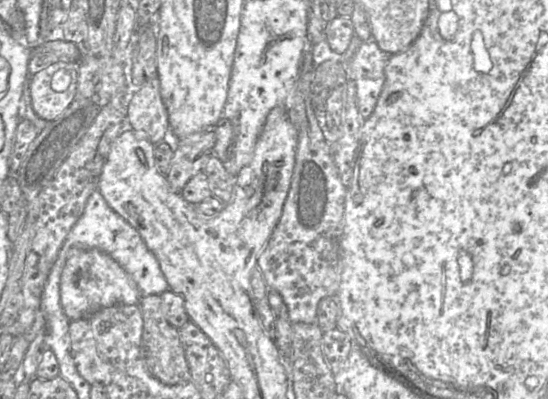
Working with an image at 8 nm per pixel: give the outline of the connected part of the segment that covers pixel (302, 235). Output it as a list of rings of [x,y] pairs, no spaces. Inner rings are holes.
[[[307,48],[301,57],[299,74],[285,106],[287,116],[298,133],[291,184],[281,217],[257,260],[257,268],[261,270],[268,289],[281,295],[291,324],[315,323],[319,301],[337,294],[342,275],[341,238],[345,225],[346,186],[334,163],[329,144],[312,106],[310,87],[314,67],[311,50]]]

